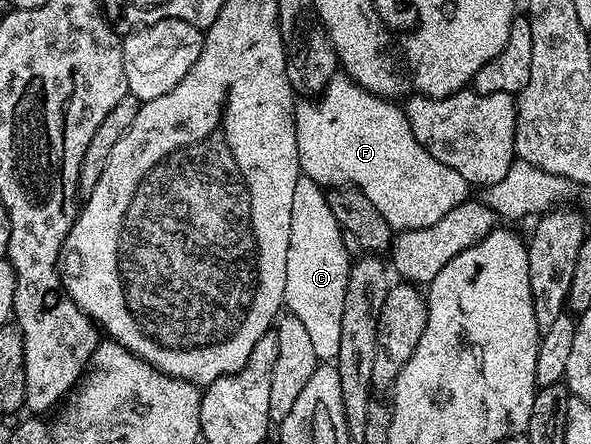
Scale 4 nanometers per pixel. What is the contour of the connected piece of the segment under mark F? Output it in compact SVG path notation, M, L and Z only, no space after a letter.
M338 74L316 98L301 98L293 109L297 149L302 173L320 186L352 186L366 196L383 214L390 228L402 232L429 227L462 203L471 192L463 174L455 174L451 166L443 166L415 138L405 109L392 99L377 96L359 87L349 76Z

